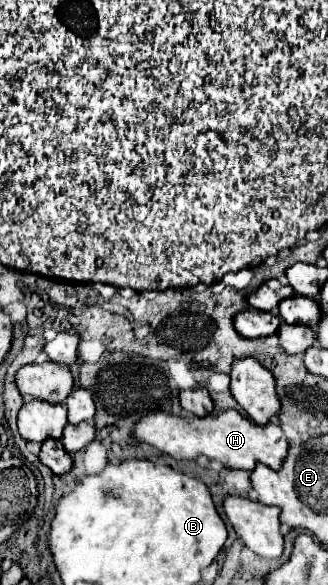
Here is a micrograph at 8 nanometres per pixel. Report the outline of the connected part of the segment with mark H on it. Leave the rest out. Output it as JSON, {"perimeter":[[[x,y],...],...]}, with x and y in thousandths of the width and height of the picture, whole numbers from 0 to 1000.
{"perimeter":[[[686,701],[668,708],[649,704],[625,715],[540,715],[509,704],[460,704],[412,725],[405,745],[540,786],[595,786],[607,776],[625,776],[643,786],[680,790],[692,800],[735,803],[771,803],[784,793],[851,803],[881,769],[875,749],[845,725],[820,721],[814,728],[784,728],[777,721],[741,715],[723,701]]]}

